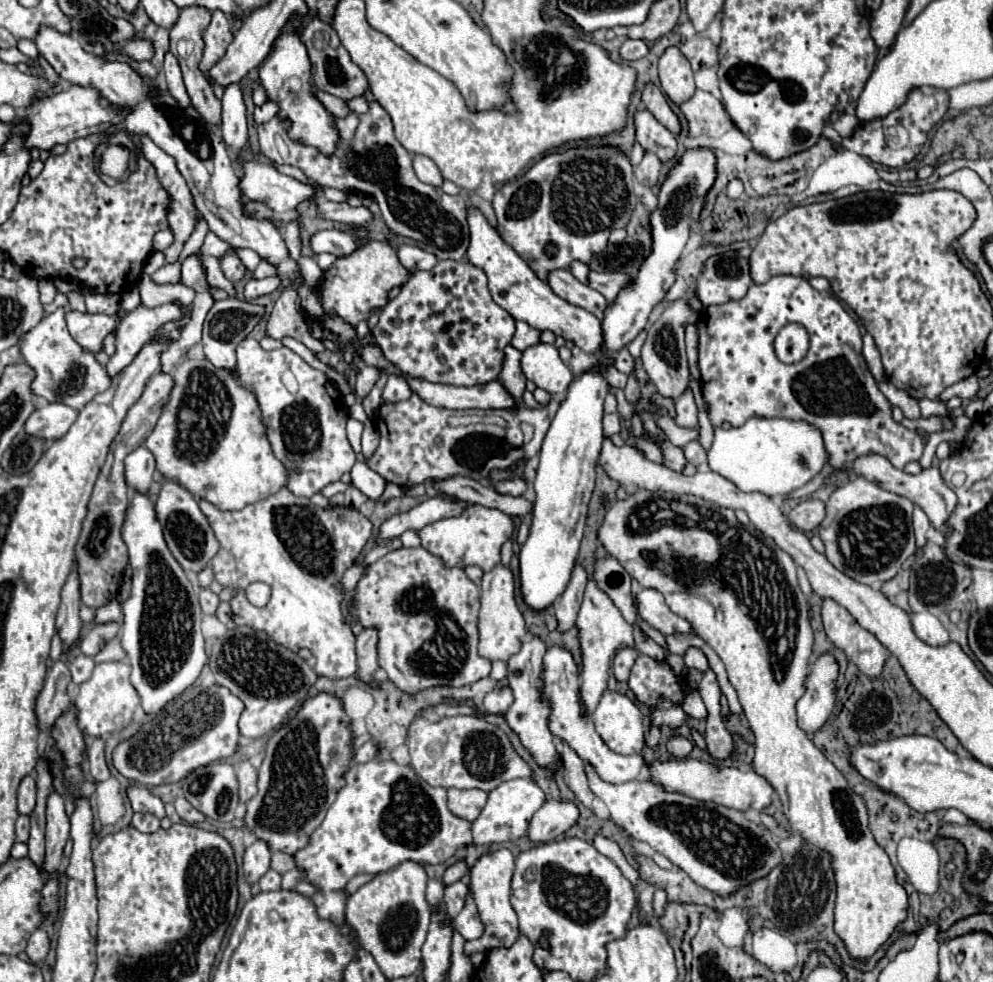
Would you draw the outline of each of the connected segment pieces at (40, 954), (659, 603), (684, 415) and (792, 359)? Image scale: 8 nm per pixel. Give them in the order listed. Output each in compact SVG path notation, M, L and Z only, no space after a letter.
M38 929L30 939L26 947L26 955L32 963L42 963L50 951L50 937L44 929Z
M642 589L636 593L636 607L642 621L656 627L662 635L670 633L692 633L690 623L686 623L682 617L674 615L670 607L666 607L666 601L660 591L656 589Z
M690 389L686 391L686 395L682 395L674 401L674 409L676 409L676 425L688 427L688 429L698 429L698 409L696 409Z
M784 325L776 335L776 355L782 363L798 363L810 347L808 331L804 325Z

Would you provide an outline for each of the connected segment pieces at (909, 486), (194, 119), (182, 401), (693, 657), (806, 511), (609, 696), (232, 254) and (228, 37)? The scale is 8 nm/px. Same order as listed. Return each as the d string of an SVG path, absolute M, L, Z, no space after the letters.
M866 453L866 455L862 455L862 457L856 457L856 459L852 461L852 467L850 467L850 469L834 469L834 471L826 477L824 485L834 485L836 481L844 481L844 479L850 475L850 471L852 471L852 475L864 477L866 481L872 481L872 483L876 483L878 487L884 487L886 491L892 491L892 493L896 493L896 495L902 495L902 497L910 499L912 503L916 503L916 505L928 515L930 523L932 523L940 533L946 535L946 531L948 531L946 521L948 521L948 517L950 517L950 511L954 509L956 495L954 495L952 489L946 487L946 483L942 483L940 471L938 471L936 467L924 469L924 471L920 471L918 475L908 475L908 473L904 473L902 469L896 469L886 457L882 457L882 455L878 455L878 453Z
M42 27L36 45L40 55L48 59L60 79L66 79L80 87L98 89L102 101L114 105L116 109L128 111L124 119L128 131L134 131L134 135L138 137L148 135L160 149L176 159L178 169L182 171L182 175L186 175L186 181L194 191L196 207L198 211L202 211L202 217L206 219L208 229L214 235L218 235L232 247L246 247L256 251L264 261L276 267L280 279L304 283L298 261L290 257L280 231L272 223L258 223L258 219L242 215L242 193L238 191L238 175L218 127L200 117L194 107L180 107L166 87L158 85L154 79L142 77L130 67L130 63L108 61L84 51L74 35L62 35L50 27Z
M184 359L172 371L172 379L174 387L170 391L170 399L144 443L144 447L156 457L158 471L164 477L178 481L194 497L204 497L224 511L242 509L288 485L290 469L272 453L258 399L254 391L240 385L236 371L218 369L208 359Z
M688 649L688 653L684 655L684 663L686 663L686 667L690 669L690 667L694 667L694 669L698 669L698 671L706 671L708 669L708 659L706 659L706 655L700 651L700 649Z
M808 499L790 511L790 521L802 531L814 531L826 517L826 503L820 499Z
M606 691L592 715L596 733L620 755L640 753L644 747L644 723L640 709L620 693Z
M230 249L226 255L218 257L218 261L220 261L220 267L222 267L224 277L226 277L226 279L230 279L232 283L242 281L242 279L246 277L246 273L248 273L248 269L246 269L246 267L244 267L244 263L240 261L240 257L238 257L236 249Z
M220 9L212 11L212 21L210 21L208 29L204 31L206 47L204 47L204 55L202 55L202 61L200 61L202 73L208 73L224 57L232 39L234 39L234 35L230 31L228 17Z

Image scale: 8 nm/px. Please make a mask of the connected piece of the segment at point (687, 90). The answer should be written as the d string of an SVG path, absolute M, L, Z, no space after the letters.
M668 47L662 53L658 61L658 71L662 89L672 103L680 105L686 99L690 99L690 95L694 95L696 85L692 77L692 67L678 47Z

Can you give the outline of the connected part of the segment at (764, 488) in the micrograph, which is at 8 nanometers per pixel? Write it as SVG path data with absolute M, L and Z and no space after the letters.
M748 419L742 427L716 429L714 443L708 451L708 467L732 481L740 491L760 491L766 495L786 495L814 475L828 463L822 435L808 423L790 419Z

